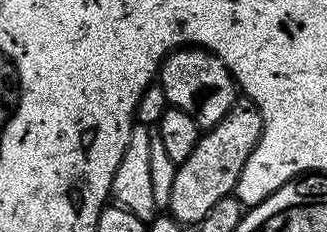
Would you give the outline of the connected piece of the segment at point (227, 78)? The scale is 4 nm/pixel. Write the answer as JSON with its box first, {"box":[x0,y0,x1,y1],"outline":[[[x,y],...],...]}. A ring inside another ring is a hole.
{"box":[157,46,237,130],"outline":[[[184,46],[167,53],[157,80],[163,85],[168,105],[189,112],[200,130],[217,126],[237,103],[237,85],[230,70],[223,65],[221,58],[198,46]]]}

